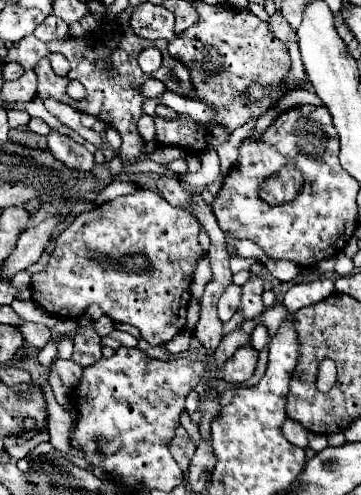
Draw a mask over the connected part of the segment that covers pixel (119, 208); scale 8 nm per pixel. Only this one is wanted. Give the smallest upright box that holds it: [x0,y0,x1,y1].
[32,190,204,346]

